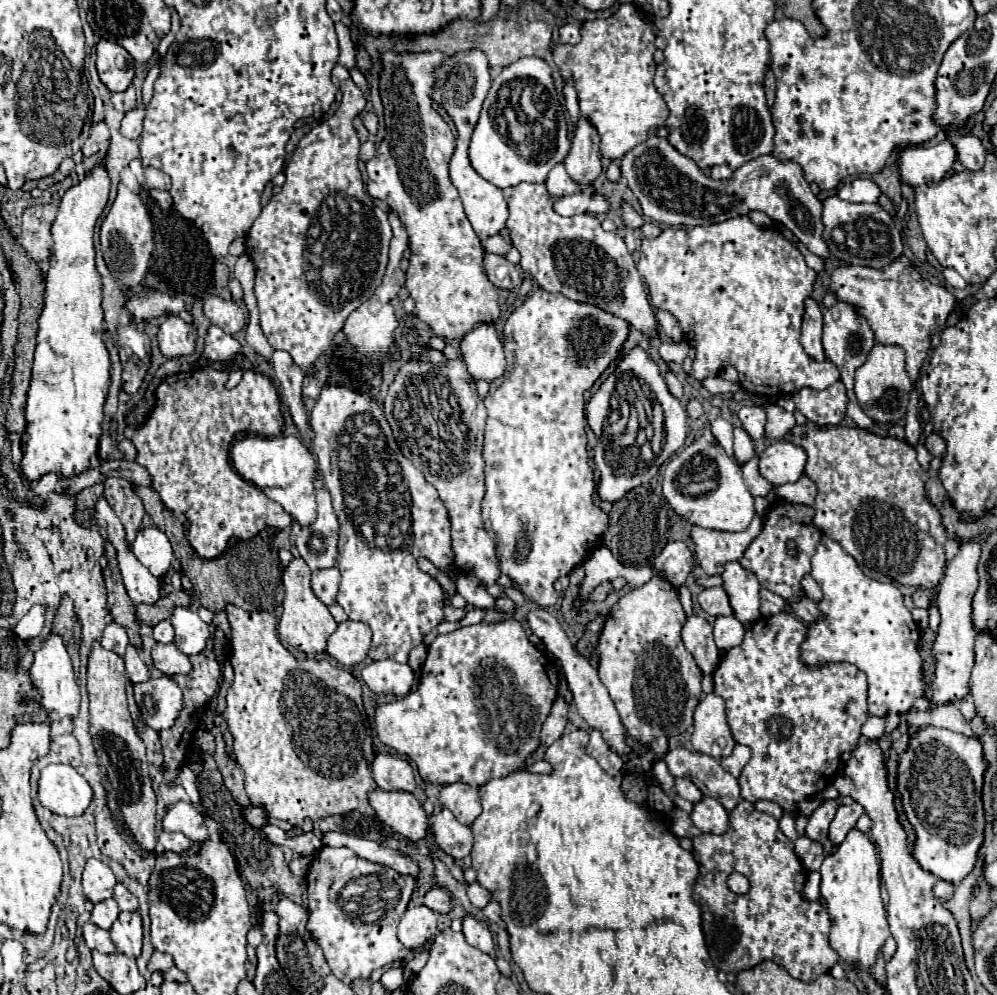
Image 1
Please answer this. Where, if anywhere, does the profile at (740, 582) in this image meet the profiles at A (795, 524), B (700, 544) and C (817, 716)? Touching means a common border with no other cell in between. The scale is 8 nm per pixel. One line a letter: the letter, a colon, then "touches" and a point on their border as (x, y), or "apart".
A: touches (751, 572)
B: touches (728, 562)
C: touches (753, 623)

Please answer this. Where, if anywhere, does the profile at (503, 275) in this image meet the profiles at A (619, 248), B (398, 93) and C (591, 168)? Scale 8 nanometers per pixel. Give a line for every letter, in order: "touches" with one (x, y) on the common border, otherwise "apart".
A: touches (521, 270)
B: touches (486, 274)
C: apart

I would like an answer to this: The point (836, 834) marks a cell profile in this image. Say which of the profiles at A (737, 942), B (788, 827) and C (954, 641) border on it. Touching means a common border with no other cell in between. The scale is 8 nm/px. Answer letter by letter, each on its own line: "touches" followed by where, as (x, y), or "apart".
A: apart
B: apart
C: apart

